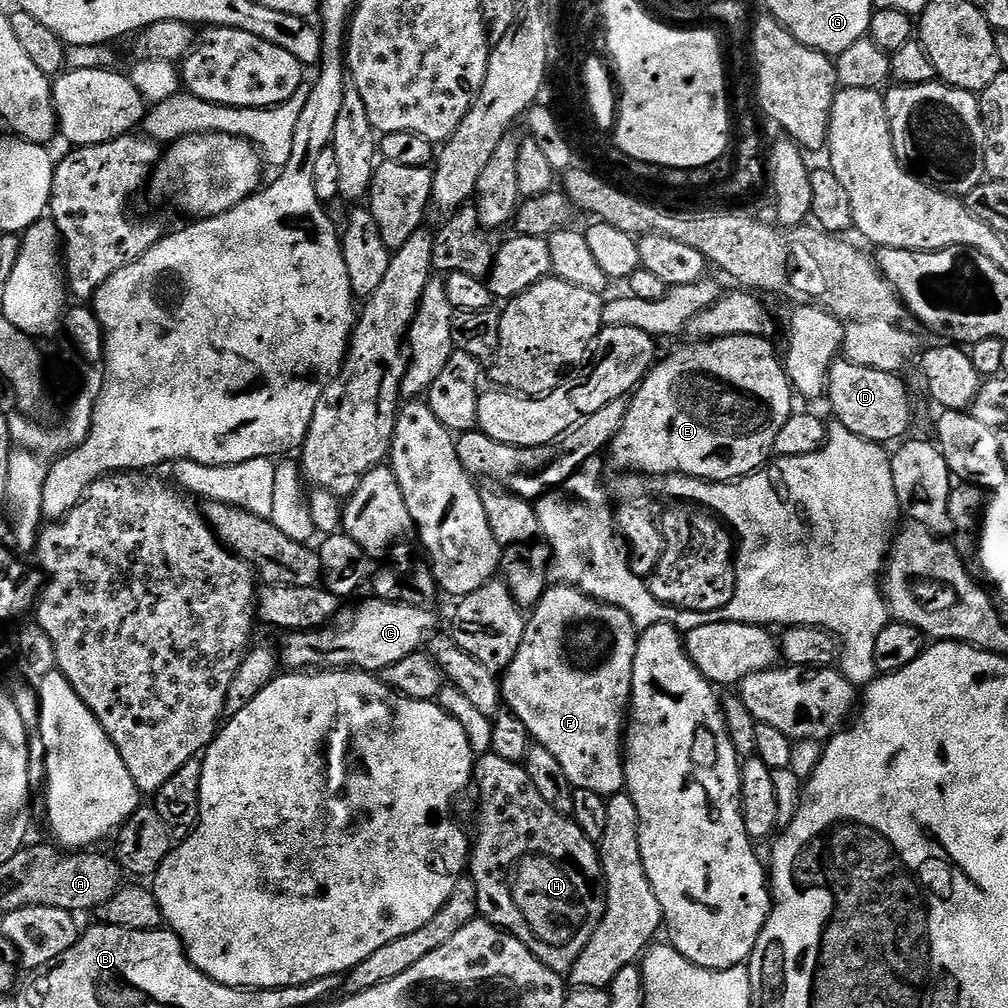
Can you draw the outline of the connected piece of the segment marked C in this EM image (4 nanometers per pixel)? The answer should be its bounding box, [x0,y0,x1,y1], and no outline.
[278,598,436,674]

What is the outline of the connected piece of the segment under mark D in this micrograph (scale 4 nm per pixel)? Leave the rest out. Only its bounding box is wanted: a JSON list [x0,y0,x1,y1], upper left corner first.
[826,358,912,446]

